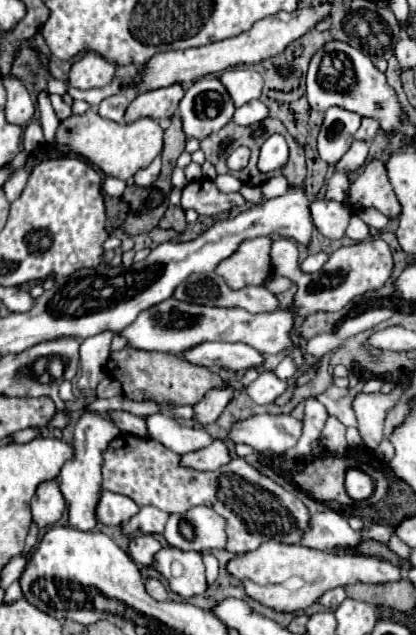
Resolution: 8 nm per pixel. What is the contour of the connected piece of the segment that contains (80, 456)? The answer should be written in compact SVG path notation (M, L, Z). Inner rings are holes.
M91 412L83 414L75 426L75 440L73 440L73 448L75 448L75 458L71 462L67 462L59 474L59 488L61 494L65 498L67 504L67 512L69 512L69 524L77 530L89 532L95 528L97 518L95 518L95 506L99 504L99 494L101 494L101 452L107 448L107 444L117 438L121 434L121 430L105 418L99 418Z

